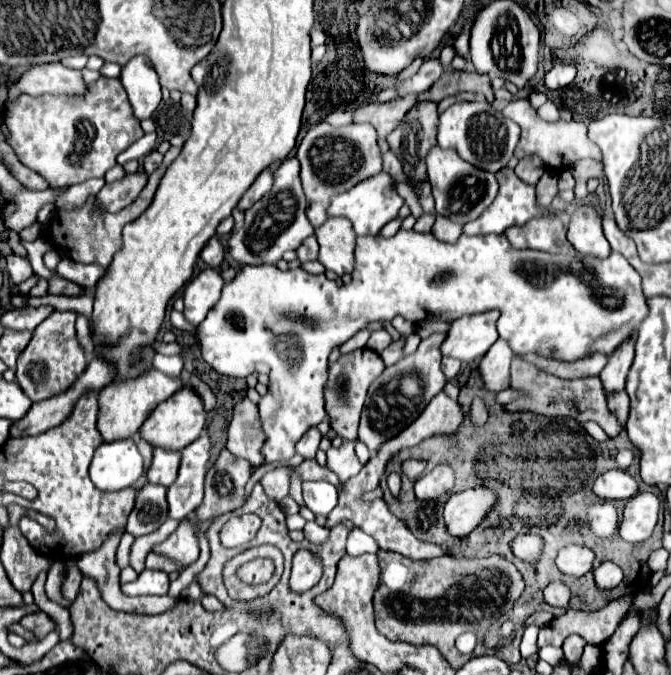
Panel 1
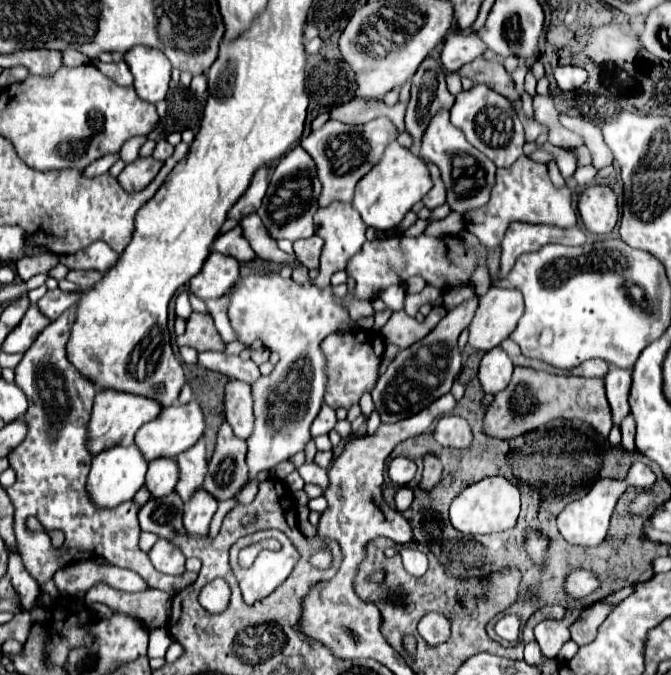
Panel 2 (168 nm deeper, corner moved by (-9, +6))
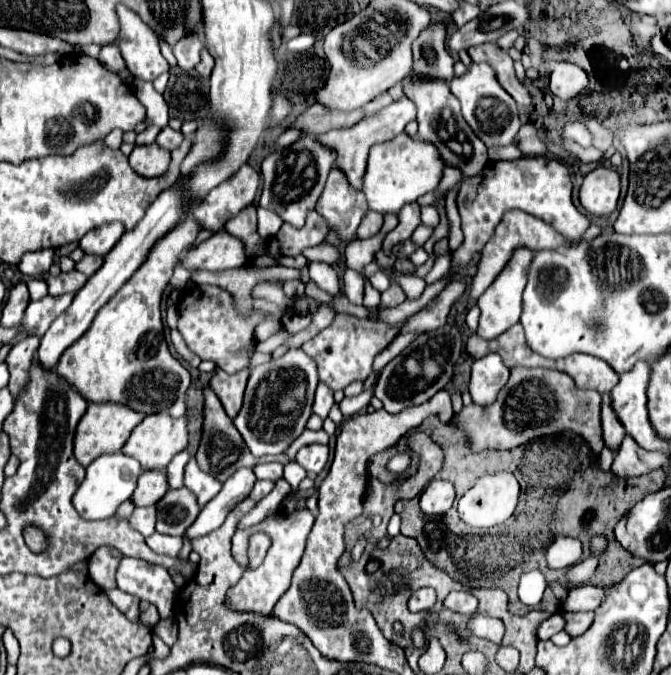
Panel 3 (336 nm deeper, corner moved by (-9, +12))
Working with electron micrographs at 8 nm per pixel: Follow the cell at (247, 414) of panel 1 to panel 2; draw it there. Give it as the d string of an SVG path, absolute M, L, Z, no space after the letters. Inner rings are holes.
M230 380L224 386L224 416L236 436L244 440L250 436L254 426L250 384L240 380Z

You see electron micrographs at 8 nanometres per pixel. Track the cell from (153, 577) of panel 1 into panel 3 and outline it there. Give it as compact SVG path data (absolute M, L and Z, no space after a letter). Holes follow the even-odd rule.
M152 534L146 538L146 544L156 552L156 554L164 554L164 556L172 556L176 558L182 550L182 538L178 536L166 536L166 534Z

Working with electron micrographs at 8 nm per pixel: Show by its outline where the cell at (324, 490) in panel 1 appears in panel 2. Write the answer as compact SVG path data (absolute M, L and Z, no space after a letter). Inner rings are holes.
M310 462L310 464L302 464L298 468L300 476L304 478L304 482L312 482L312 484L318 484L322 486L322 490L328 486L328 474L322 466L318 466L316 462Z

